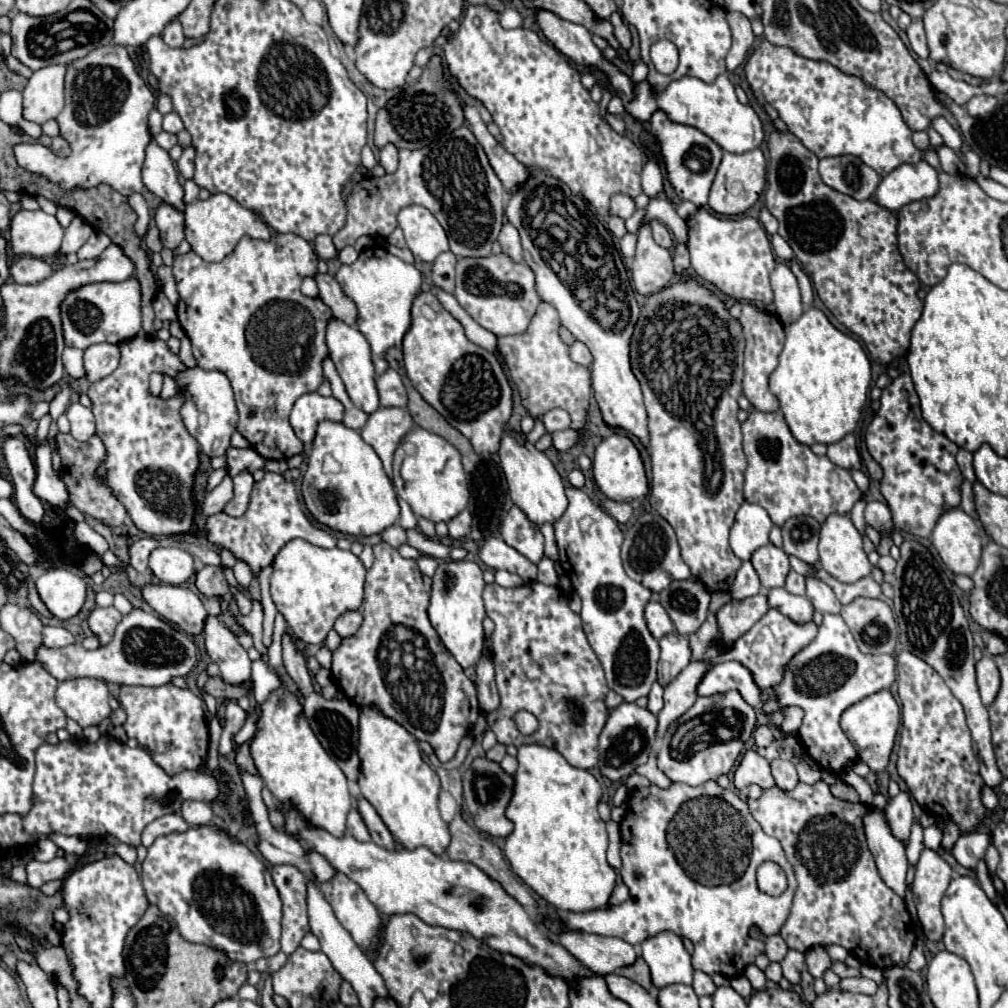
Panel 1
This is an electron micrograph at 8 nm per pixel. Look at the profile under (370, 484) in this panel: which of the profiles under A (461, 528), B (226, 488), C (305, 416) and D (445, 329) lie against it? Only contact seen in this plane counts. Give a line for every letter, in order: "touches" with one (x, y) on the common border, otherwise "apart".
A: apart
B: apart
C: touches (319, 422)
D: apart

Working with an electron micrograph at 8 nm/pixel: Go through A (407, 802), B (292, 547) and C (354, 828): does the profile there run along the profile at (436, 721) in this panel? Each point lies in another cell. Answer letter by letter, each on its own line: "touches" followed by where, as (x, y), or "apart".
A: touches (391, 718)
B: touches (363, 589)
C: apart

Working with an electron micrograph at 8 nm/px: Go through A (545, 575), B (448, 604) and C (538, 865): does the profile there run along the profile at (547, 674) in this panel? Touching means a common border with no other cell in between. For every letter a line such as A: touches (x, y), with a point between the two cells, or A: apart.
A: touches (546, 584)
B: touches (483, 601)
C: touches (557, 752)

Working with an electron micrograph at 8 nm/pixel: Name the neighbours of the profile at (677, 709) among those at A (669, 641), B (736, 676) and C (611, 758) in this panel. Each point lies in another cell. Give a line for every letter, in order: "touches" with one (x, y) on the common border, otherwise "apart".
A: touches (678, 674)
B: touches (700, 680)
C: touches (656, 726)

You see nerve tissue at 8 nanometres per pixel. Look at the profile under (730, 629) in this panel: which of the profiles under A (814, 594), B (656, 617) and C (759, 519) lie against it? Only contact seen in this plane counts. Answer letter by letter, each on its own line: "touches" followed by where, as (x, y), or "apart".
A: apart
B: apart
C: apart

